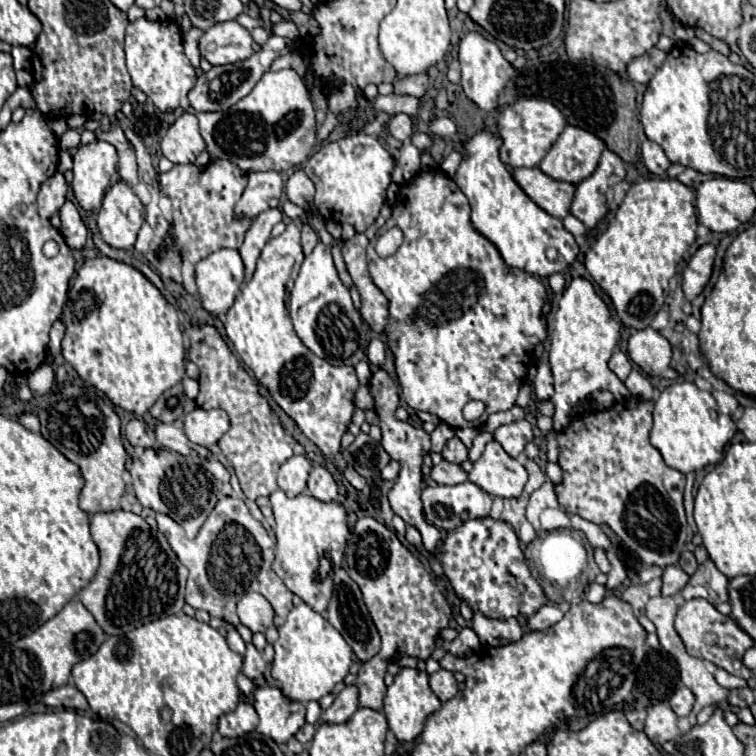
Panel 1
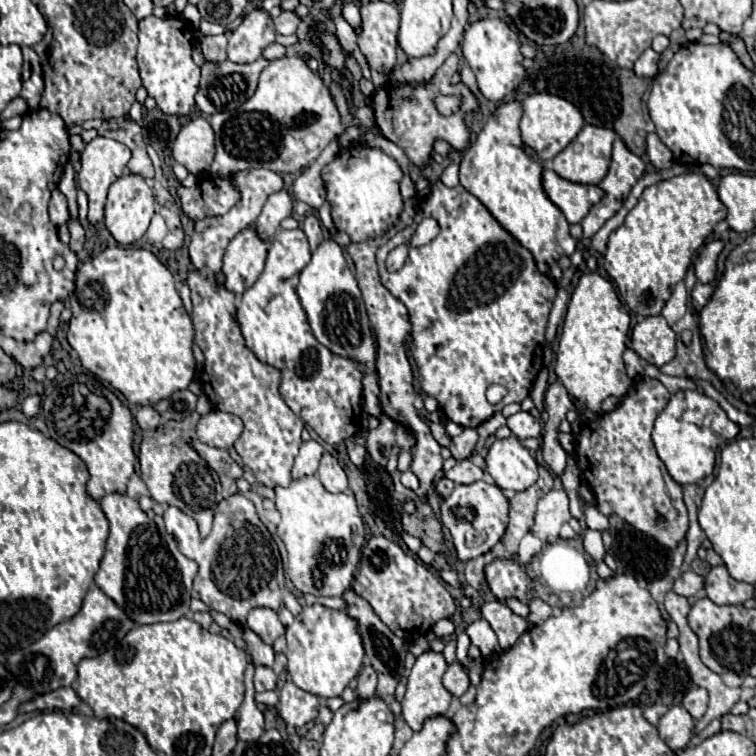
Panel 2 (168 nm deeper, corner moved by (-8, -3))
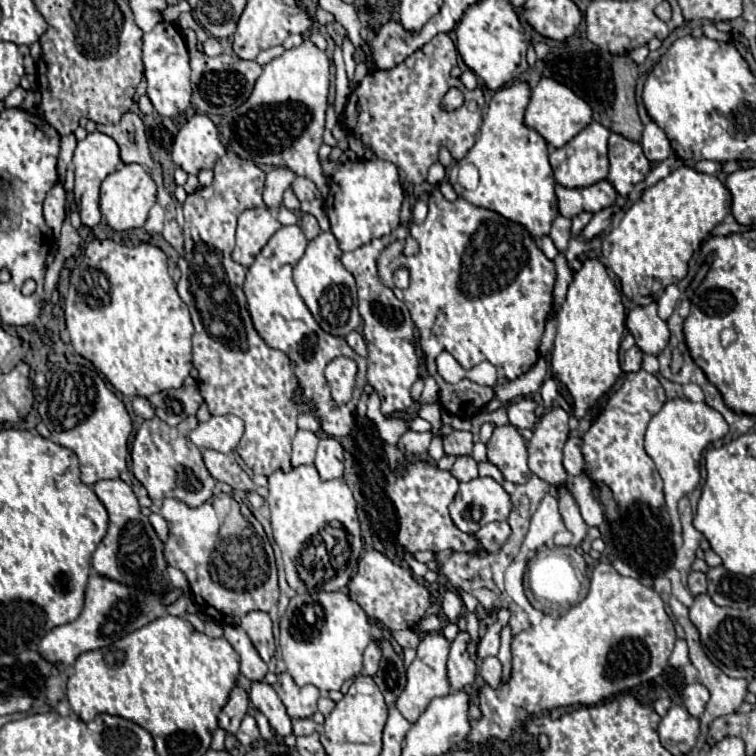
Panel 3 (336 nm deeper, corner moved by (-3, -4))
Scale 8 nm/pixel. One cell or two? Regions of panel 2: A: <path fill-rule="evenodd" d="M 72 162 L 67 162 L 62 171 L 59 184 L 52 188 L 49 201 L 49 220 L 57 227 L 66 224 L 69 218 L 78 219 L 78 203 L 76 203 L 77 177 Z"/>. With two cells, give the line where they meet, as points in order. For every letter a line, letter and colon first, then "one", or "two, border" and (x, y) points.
A: two, border (55, 187), (66, 198), (67, 208), (71, 217)

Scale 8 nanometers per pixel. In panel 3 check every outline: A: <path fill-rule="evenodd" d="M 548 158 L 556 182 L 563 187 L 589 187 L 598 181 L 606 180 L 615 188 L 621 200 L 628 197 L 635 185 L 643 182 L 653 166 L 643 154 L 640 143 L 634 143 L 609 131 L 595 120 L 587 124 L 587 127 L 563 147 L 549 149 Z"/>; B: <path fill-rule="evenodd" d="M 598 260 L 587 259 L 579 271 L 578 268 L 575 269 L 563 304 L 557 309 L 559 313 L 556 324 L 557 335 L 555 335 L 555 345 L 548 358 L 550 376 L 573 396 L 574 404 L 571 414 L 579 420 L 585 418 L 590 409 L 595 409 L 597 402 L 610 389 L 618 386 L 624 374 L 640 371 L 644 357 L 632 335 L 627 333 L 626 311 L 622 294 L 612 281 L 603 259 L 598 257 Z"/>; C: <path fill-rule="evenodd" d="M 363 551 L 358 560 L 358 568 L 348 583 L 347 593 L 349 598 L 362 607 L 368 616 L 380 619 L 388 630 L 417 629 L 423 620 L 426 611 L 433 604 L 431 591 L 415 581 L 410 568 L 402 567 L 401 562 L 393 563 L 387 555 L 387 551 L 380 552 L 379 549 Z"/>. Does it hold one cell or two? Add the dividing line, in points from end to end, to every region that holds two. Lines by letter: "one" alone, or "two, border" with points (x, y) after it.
A: two, border (611, 132), (607, 139), (608, 170), (606, 179)
B: two, border (626, 332), (620, 340), (617, 353), (620, 369), (624, 373)
C: one

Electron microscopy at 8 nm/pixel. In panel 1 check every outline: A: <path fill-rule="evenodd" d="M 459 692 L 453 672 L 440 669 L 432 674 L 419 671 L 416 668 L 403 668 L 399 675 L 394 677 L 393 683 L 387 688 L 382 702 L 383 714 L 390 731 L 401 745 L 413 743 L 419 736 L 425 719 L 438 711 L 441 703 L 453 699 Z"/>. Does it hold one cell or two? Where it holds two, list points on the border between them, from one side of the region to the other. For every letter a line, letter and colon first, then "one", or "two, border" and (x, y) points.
A: two, border (429, 674), (429, 688), (441, 702)

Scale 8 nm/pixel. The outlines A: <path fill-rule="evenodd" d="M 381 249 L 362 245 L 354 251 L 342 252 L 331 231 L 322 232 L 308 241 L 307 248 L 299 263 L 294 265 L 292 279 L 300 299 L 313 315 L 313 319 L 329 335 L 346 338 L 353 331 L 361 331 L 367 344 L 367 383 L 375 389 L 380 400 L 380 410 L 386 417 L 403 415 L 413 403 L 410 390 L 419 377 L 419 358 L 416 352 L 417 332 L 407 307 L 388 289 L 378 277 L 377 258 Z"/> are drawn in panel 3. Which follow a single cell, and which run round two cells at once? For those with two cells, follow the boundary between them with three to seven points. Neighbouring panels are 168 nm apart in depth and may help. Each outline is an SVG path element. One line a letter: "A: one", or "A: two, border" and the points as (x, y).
A: two, border (342, 252), (340, 261), (355, 281), (361, 330)

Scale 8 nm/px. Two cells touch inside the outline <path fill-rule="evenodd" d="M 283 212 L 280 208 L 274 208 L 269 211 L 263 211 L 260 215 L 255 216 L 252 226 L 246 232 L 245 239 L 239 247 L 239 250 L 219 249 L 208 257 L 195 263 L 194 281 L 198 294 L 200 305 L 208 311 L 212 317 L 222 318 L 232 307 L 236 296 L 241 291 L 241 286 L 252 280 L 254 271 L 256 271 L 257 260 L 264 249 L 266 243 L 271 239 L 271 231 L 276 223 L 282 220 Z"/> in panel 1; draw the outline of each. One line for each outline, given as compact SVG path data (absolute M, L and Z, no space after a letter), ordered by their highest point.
M274 208L255 216L252 226L246 232L245 239L239 247L240 258L242 258L244 265L243 284L252 280L260 253L271 239L271 231L274 225L283 221L282 215L283 212L280 208Z
M219 249L208 257L195 263L194 281L198 294L200 305L208 311L212 317L222 318L232 307L236 296L241 291L244 279L244 265L240 258L239 250Z

